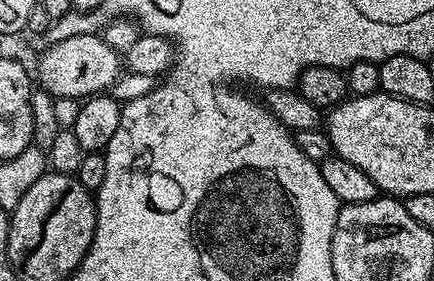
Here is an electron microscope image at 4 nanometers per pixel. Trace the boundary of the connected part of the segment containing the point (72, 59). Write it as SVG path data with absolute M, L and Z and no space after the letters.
M84 33L75 38L54 41L50 49L41 57L41 66L37 73L41 76L40 88L46 89L58 97L75 97L84 99L94 95L104 94L117 81L117 76L123 73L122 58L111 47L107 47L104 36L97 33Z

